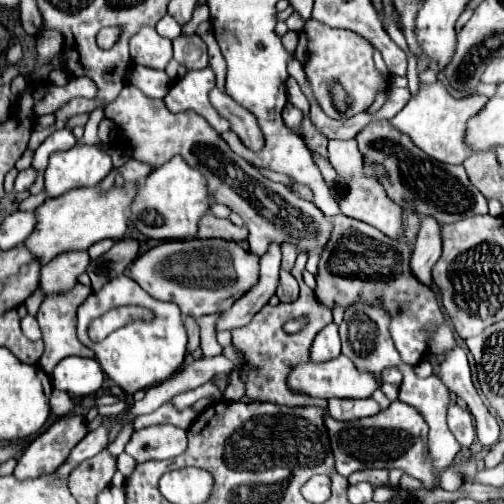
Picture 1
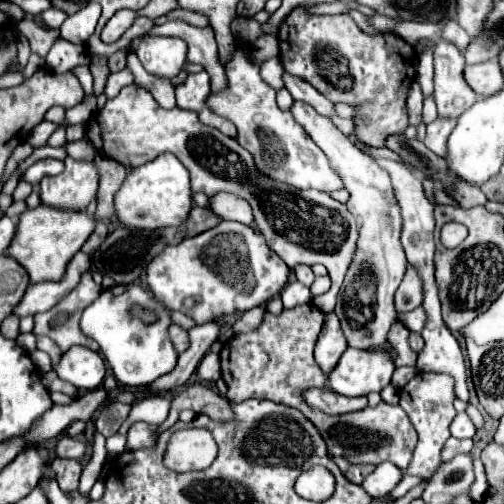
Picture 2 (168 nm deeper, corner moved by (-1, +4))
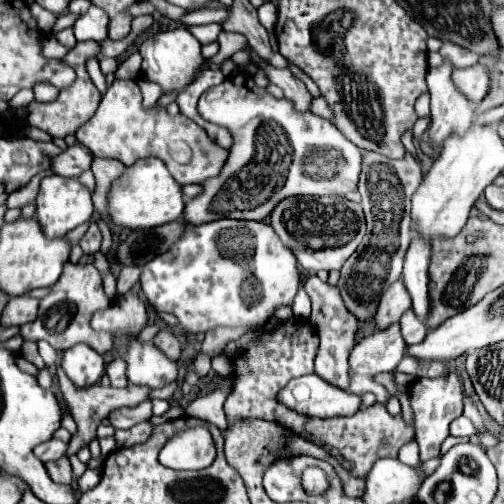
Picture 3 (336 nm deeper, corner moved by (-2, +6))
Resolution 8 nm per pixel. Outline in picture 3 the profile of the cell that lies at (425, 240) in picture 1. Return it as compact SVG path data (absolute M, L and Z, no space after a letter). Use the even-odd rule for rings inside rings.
M398 280L384 292L384 298L380 300L380 310L376 312L376 324L380 328L388 328L388 326L400 322L402 314L408 308L412 308L412 298L410 298L404 282Z

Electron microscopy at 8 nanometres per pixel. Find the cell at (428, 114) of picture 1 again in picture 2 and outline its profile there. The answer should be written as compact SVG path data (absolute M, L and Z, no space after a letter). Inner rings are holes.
M437 118L435 122L429 124L429 130L427 130L427 136L425 136L423 144L431 152L435 152L437 156L445 156L445 152L447 152L447 138L449 138L453 128L455 128L455 120L441 120L441 118Z

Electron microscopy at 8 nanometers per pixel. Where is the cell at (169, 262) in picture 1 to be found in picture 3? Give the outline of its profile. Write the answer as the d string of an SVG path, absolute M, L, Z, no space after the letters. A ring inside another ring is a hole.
M214 220L192 226L172 250L148 262L148 266L142 268L140 284L148 302L158 312L174 314L186 332L204 334L218 326L256 326L270 320L276 306L292 304L298 292L300 272L298 266L294 266L292 250L276 238L270 224L252 220Z

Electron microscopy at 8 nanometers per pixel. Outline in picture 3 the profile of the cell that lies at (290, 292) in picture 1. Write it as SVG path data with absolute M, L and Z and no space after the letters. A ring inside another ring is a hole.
M300 288L298 294L294 296L292 312L294 312L294 316L298 316L298 318L308 318L308 316L310 316L310 298L308 298L308 294L306 294L304 288Z

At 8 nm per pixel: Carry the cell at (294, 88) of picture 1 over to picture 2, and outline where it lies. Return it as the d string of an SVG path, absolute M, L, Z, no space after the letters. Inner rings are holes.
M293 102L291 114L295 122L299 122L305 128L305 132L313 138L313 142L319 144L319 148L323 148L323 152L329 156L331 164L335 166L335 170L345 182L345 188L351 194L347 208L357 218L361 218L357 252L347 270L345 282L337 294L335 314L341 320L341 328L345 332L349 346L361 350L383 348L387 342L387 332L391 324L397 320L393 294L407 270L407 258L399 240L403 218L391 188L391 178L383 168L379 168L379 164L371 156L355 148L347 140L347 136L343 136L343 132L339 132L339 128L335 128L335 124L327 120L327 116L315 112L315 108L311 108L309 104Z

